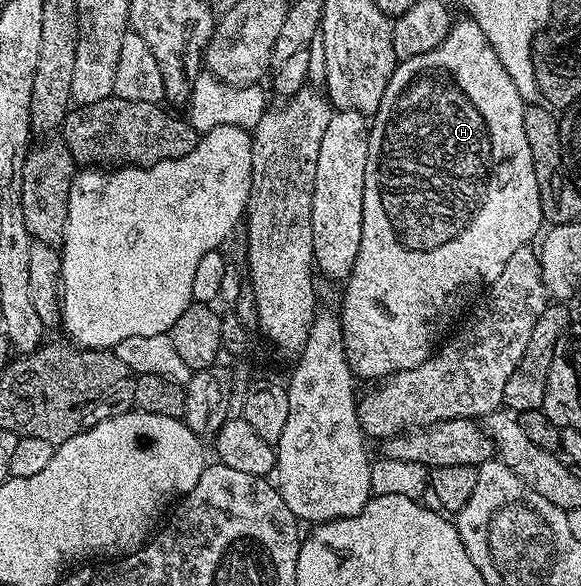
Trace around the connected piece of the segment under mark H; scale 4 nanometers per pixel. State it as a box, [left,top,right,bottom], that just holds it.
[340,20,544,383]

